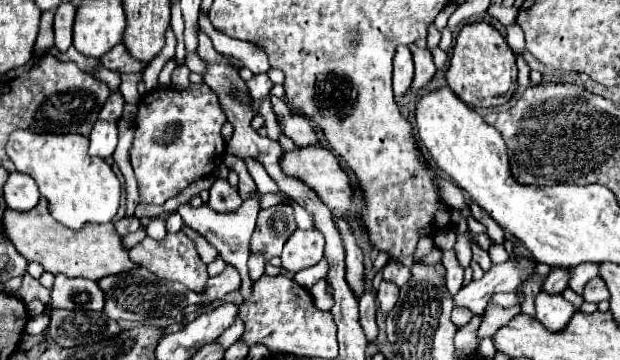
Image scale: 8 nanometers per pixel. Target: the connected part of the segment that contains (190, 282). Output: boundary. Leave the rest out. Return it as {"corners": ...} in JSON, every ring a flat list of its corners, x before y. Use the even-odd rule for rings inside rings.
{"corners":[[167,233,167,237,163,241,155,241,151,237,145,237,139,245,135,245,129,251,129,259,133,263,137,263,139,267,149,269,151,273,155,273,159,279,169,279,169,281,179,281,183,283,189,291,205,291,205,283,209,279,207,275,207,265,201,261,195,243,183,233]]}

